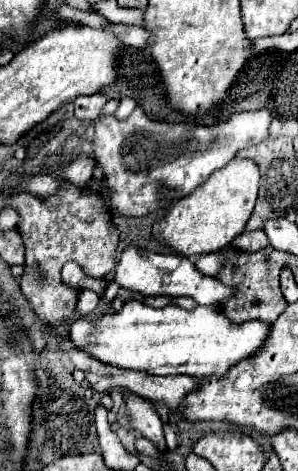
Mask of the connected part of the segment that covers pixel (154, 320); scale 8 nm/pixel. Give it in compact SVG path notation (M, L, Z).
M140 301L124 303L122 311L102 315L98 319L80 317L70 325L70 341L84 349L94 359L136 371L148 371L152 375L192 375L192 377L224 377L232 365L256 355L268 339L272 325L262 321L234 323L216 305L196 307L186 311L170 305L164 309L152 309Z

